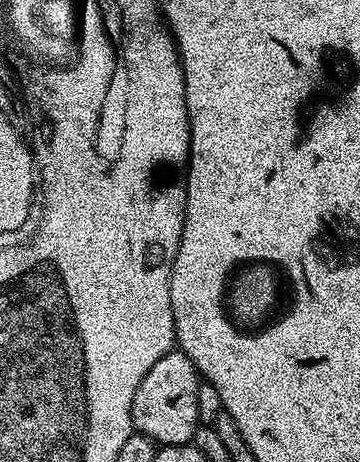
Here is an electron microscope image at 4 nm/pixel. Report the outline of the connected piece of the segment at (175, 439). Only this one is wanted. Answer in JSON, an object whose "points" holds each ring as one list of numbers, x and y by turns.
{"points":[[172,349,168,355,161,357,145,373,145,381,137,385,137,393,133,393,131,406,131,426,140,436,146,437,156,444,181,445,190,443,194,431,201,424,197,411,197,393,201,376,191,364,191,359,178,349]]}

